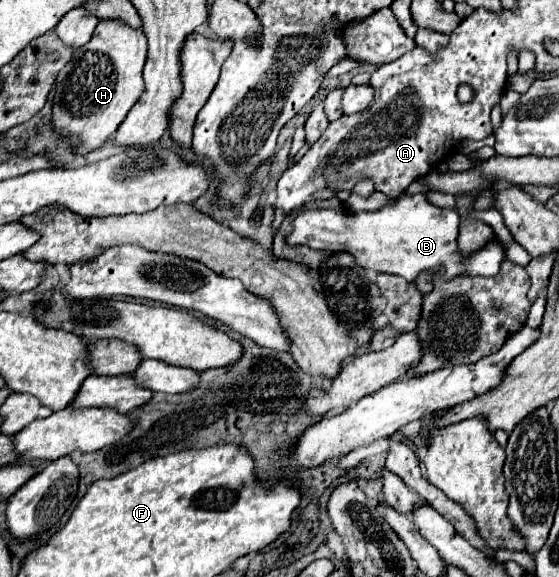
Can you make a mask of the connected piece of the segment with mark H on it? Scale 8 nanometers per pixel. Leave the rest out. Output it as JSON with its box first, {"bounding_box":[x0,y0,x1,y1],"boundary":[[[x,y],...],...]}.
{"bounding_box":[51,20,147,156],"boundary":[[[117,20],[99,22],[93,32],[93,38],[83,48],[73,50],[71,60],[63,66],[63,70],[59,72],[59,76],[55,80],[51,124],[53,124],[55,134],[59,134],[61,138],[69,138],[73,142],[71,150],[75,156],[83,156],[83,154],[103,146],[109,140],[109,136],[117,130],[117,126],[123,122],[127,112],[137,104],[139,96],[143,96],[143,92],[145,92],[145,84],[143,84],[145,58],[147,58],[147,38],[145,38],[143,30],[141,28],[133,30]]]}

